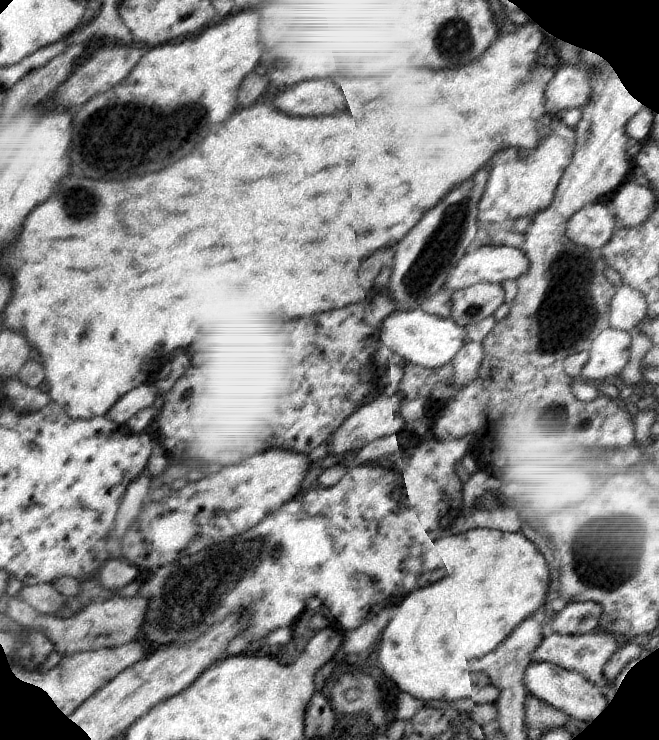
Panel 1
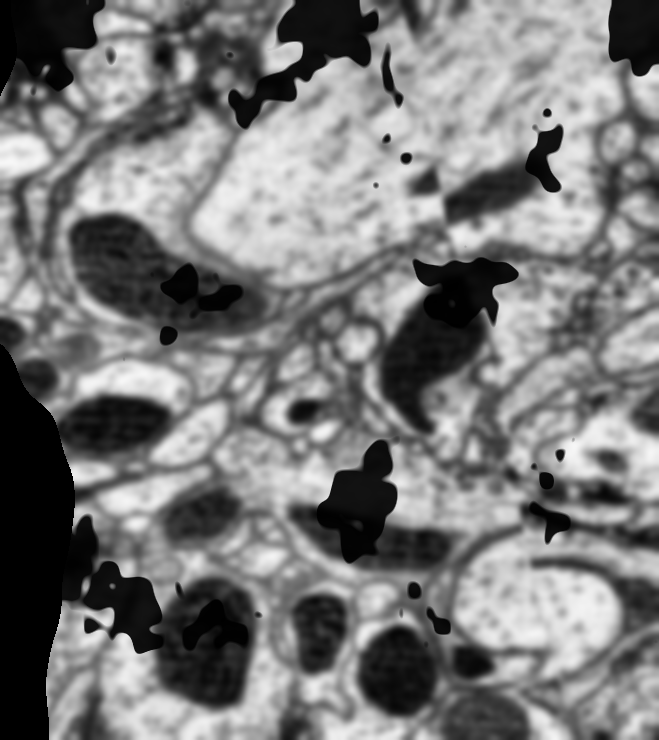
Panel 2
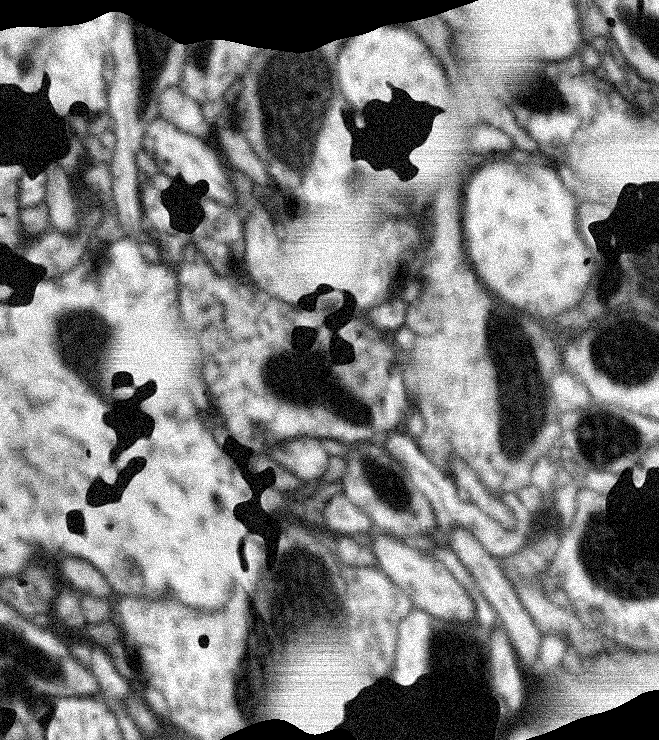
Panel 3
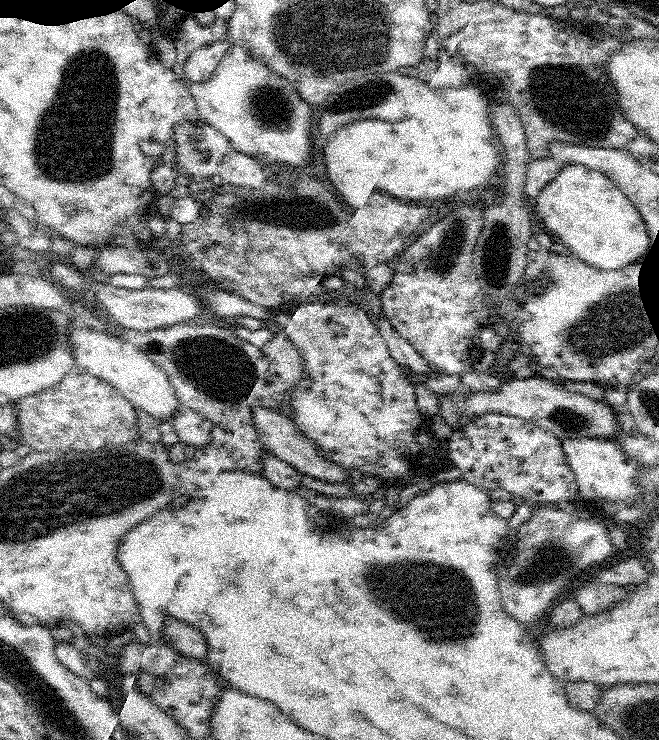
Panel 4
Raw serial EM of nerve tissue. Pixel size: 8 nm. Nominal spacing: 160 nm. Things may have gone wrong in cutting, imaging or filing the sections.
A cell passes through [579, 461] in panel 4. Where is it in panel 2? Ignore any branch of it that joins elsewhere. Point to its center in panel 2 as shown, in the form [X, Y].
[648, 339]

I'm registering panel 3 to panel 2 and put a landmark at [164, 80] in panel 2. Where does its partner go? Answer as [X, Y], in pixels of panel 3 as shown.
[90, 682]

